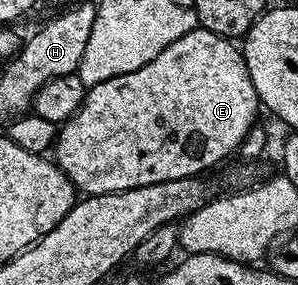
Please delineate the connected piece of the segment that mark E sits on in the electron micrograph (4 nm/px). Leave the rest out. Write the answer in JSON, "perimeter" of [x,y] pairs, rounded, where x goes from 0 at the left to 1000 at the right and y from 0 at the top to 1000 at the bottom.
{"perimeter":[[[664,95],[628,123],[614,123],[614,137],[587,137],[587,151],[574,151],[574,165],[560,165],[534,193],[520,193],[520,207],[507,207],[507,221],[466,235],[466,249],[440,249],[426,263],[399,263],[356,284],[336,284],[326,298],[295,302],[265,389],[252,389],[242,418],[215,428],[195,449],[191,488],[171,512],[171,537],[191,568],[191,582],[245,635],[245,660],[285,684],[409,677],[453,656],[493,656],[507,642],[560,642],[574,628],[658,621],[685,611],[691,604],[685,593],[701,593],[711,579],[762,561],[779,537],[792,540],[822,498],[826,481],[836,477],[836,463],[856,446],[859,425],[849,421],[862,411],[869,358],[856,305],[842,291],[842,263],[822,232],[812,175],[799,161],[792,172],[782,158],[792,154],[779,140]]]}

